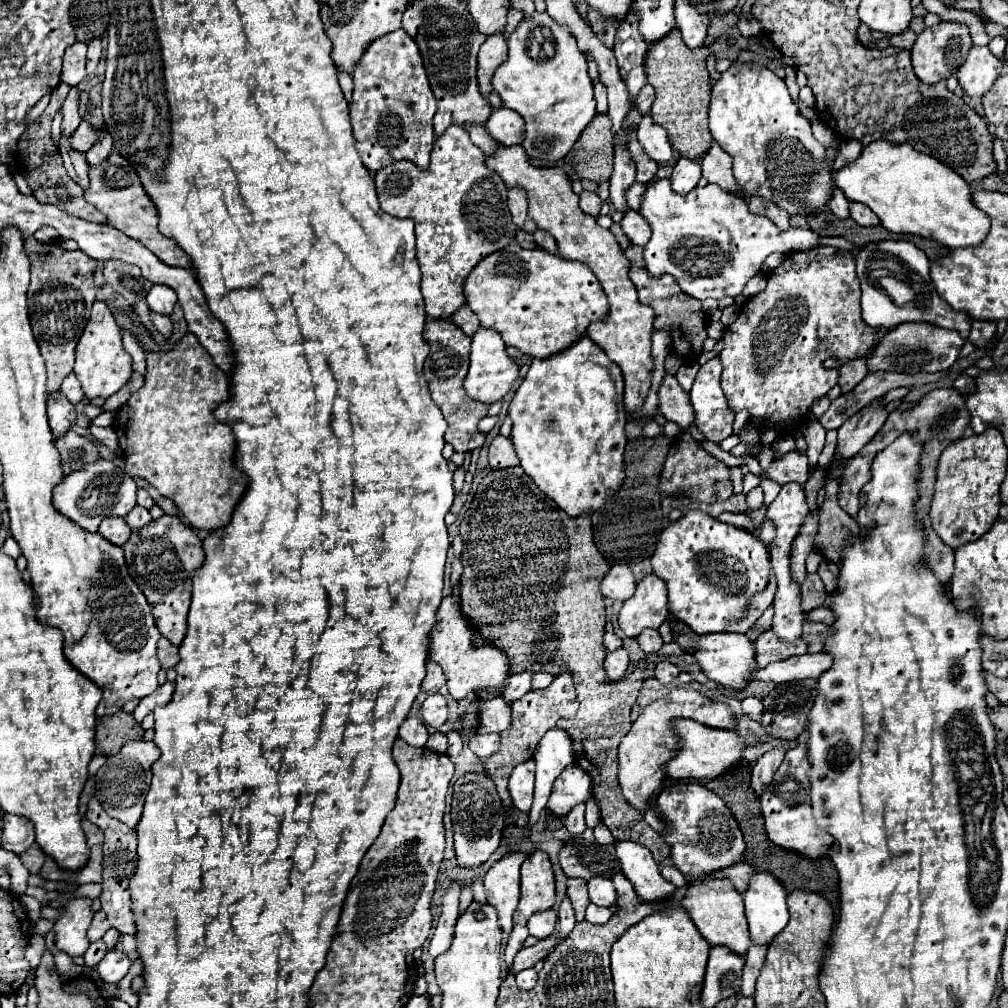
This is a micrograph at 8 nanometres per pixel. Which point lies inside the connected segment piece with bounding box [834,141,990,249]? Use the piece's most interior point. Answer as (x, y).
(912, 193)

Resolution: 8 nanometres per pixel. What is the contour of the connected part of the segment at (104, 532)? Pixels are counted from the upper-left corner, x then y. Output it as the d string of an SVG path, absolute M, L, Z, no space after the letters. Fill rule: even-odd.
M108 517L100 523L100 529L98 533L106 539L106 541L112 541L114 545L122 547L126 541L128 541L128 535L132 535L130 527L126 525L126 521L122 517Z

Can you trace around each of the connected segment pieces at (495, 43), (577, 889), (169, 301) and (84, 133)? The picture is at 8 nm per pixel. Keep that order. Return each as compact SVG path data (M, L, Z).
M492 35L484 41L484 45L478 51L478 85L480 85L480 93L484 99L488 99L492 103L494 109L498 109L500 97L494 93L492 89L492 75L496 71L496 67L506 61L506 41L503 35Z
M568 879L568 899L574 907L574 913L576 913L576 921L582 921L584 919L584 913L586 913L586 907L590 905L590 899L588 899L588 891L586 891L586 881L582 879Z
M154 285L146 295L146 303L150 305L154 313L172 315L174 305L176 305L176 293L166 285Z
M82 121L78 131L72 135L72 149L80 149L82 153L86 153L100 137L102 137L102 129L94 129L88 121Z

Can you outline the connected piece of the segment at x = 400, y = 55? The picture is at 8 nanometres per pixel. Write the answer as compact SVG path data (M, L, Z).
M402 29L392 31L380 39L376 39L356 65L356 71L352 75L354 79L354 93L350 103L350 117L354 127L354 137L358 141L358 153L362 163L368 171L376 173L384 165L390 165L394 161L408 159L418 169L428 169L430 165L430 151L434 145L434 131L432 131L432 117L436 113L436 99L430 89L426 69L420 57L420 49L416 49L412 37L404 33Z

